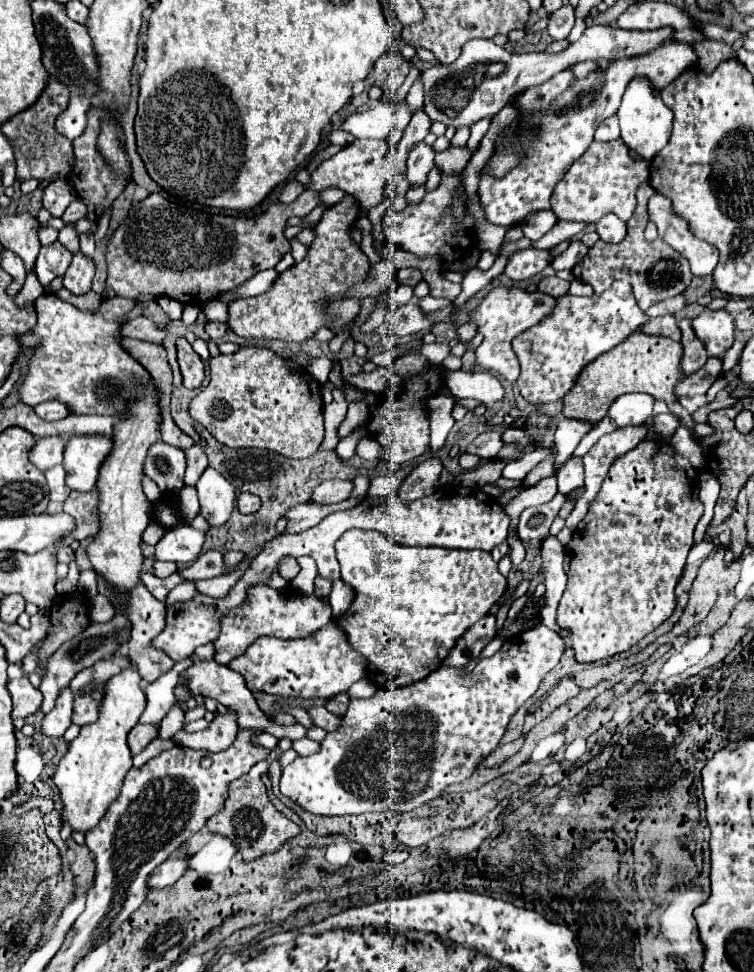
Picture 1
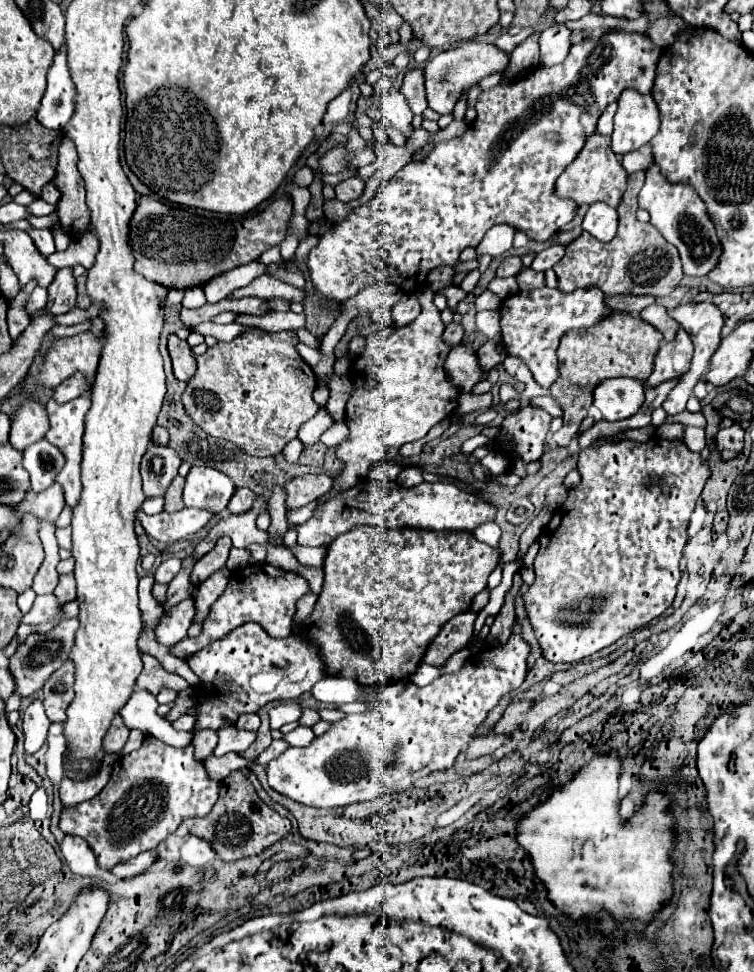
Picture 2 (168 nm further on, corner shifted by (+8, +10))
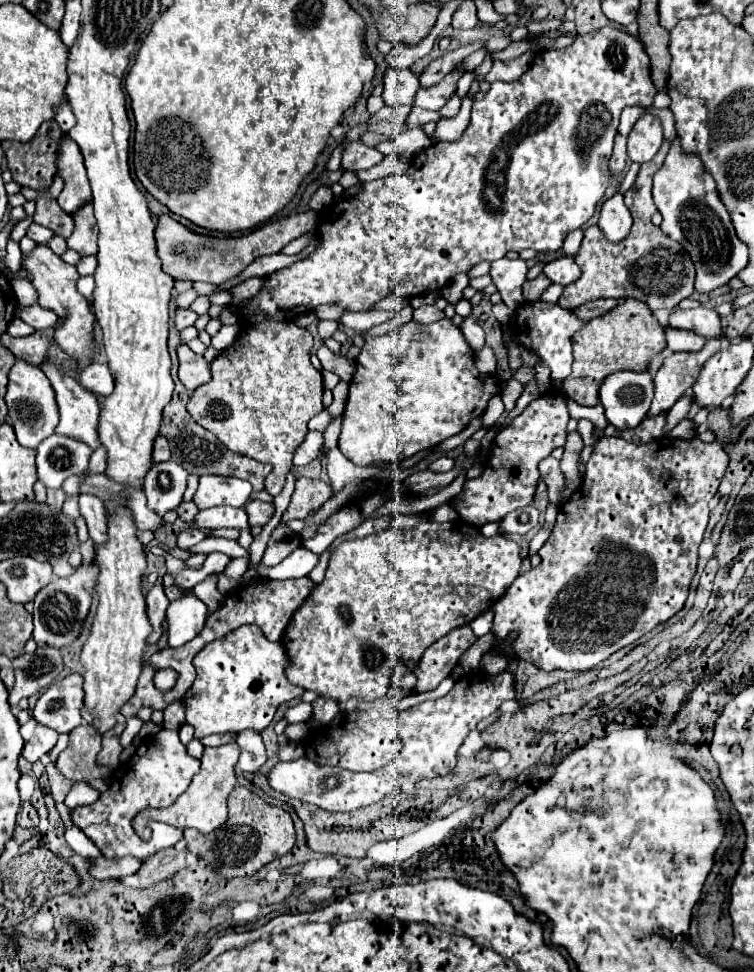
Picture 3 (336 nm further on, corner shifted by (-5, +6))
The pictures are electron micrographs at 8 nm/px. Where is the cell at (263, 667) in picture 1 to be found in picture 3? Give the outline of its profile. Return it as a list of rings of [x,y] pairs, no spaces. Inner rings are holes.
[[[239,626],[233,630],[229,636],[215,640],[207,644],[197,656],[195,656],[195,668],[197,668],[197,678],[193,686],[185,694],[185,710],[187,710],[187,724],[195,726],[195,738],[205,738],[209,734],[221,734],[221,732],[241,732],[241,730],[257,730],[263,732],[263,728],[269,726],[269,722],[275,716],[275,710],[279,704],[301,698],[305,692],[303,688],[291,684],[285,676],[285,670],[289,666],[289,656],[283,644],[279,642],[269,642],[261,628],[255,626]]]

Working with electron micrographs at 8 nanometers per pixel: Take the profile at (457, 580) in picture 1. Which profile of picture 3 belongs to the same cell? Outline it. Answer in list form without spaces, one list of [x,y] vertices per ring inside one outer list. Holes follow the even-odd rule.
[[[455,520],[455,522],[445,522],[445,524],[437,524],[437,522],[425,522],[413,530],[409,528],[401,528],[401,526],[393,526],[385,532],[379,534],[371,534],[367,538],[361,540],[349,540],[343,542],[335,554],[329,560],[329,568],[325,574],[325,580],[321,584],[315,586],[315,590],[311,592],[311,596],[305,600],[305,604],[299,608],[299,612],[295,612],[285,636],[283,636],[283,646],[287,648],[287,654],[291,658],[291,666],[287,668],[287,678],[305,688],[305,690],[315,690],[325,698],[333,698],[333,700],[347,700],[349,696],[359,696],[367,702],[381,698],[389,692],[391,688],[391,676],[395,666],[405,666],[407,672],[413,672],[423,656],[423,652],[437,642],[439,638],[443,638],[449,630],[457,628],[457,626],[465,626],[469,622],[473,622],[479,614],[483,614],[485,610],[489,610],[501,596],[503,592],[507,592],[507,588],[515,582],[517,574],[519,574],[519,566],[521,566],[521,556],[519,556],[519,546],[505,538],[505,536],[493,536],[493,538],[485,538],[479,528],[475,528],[473,524],[467,524],[465,520]]]

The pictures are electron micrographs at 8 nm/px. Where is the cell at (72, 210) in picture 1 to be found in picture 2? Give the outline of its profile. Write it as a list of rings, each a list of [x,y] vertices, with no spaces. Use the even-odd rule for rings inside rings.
[[[37,198],[34,202],[27,206],[29,212],[35,216],[46,216],[55,212],[56,205],[48,204],[41,198]]]

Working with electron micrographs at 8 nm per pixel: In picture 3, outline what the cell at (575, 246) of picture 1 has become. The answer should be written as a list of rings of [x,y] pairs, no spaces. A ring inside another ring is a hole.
[[[561,256],[561,258],[555,258],[555,260],[547,262],[545,268],[543,268],[543,272],[545,272],[545,276],[547,276],[551,282],[565,284],[565,286],[571,284],[571,282],[575,282],[575,280],[579,278],[579,274],[581,274],[579,266],[577,266],[575,260],[569,258],[569,256]]]

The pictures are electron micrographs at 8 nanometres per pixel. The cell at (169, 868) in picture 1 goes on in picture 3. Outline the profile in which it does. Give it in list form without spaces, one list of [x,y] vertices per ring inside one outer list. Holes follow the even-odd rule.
[[[101,856],[99,860],[95,860],[91,864],[91,874],[99,880],[119,880],[123,876],[129,876],[129,874],[137,874],[139,868],[141,868],[141,860],[139,858],[113,858],[113,860],[107,860],[105,856]]]

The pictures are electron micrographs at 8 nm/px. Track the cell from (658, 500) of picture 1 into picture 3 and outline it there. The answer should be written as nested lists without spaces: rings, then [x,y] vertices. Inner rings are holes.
[[[603,436],[595,444],[595,450],[593,450],[591,460],[587,464],[587,472],[583,476],[581,488],[559,508],[557,522],[551,530],[551,536],[539,550],[541,564],[537,568],[531,568],[527,574],[519,576],[493,606],[493,612],[495,612],[493,632],[497,636],[495,644],[501,646],[503,640],[511,632],[517,632],[517,640],[513,642],[511,648],[507,648],[507,654],[511,654],[513,658],[523,658],[545,672],[551,672],[551,670],[577,670],[577,672],[581,672],[581,670],[595,668],[597,664],[607,660],[613,652],[621,650],[623,646],[633,644],[643,634],[657,628],[659,624],[665,624],[671,616],[675,616],[683,608],[683,604],[687,600],[689,582],[697,570],[697,548],[703,540],[707,520],[709,520],[709,502],[715,496],[727,468],[729,468],[729,454],[723,450],[723,446],[719,442],[705,444],[699,438],[681,440],[681,438],[663,436],[663,438],[647,442],[647,444],[635,444],[635,442],[627,442],[623,438],[617,438],[617,436]]]

